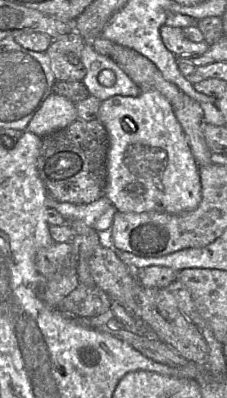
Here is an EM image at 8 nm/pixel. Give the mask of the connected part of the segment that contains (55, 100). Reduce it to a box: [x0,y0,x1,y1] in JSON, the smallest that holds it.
[28,93,77,136]

